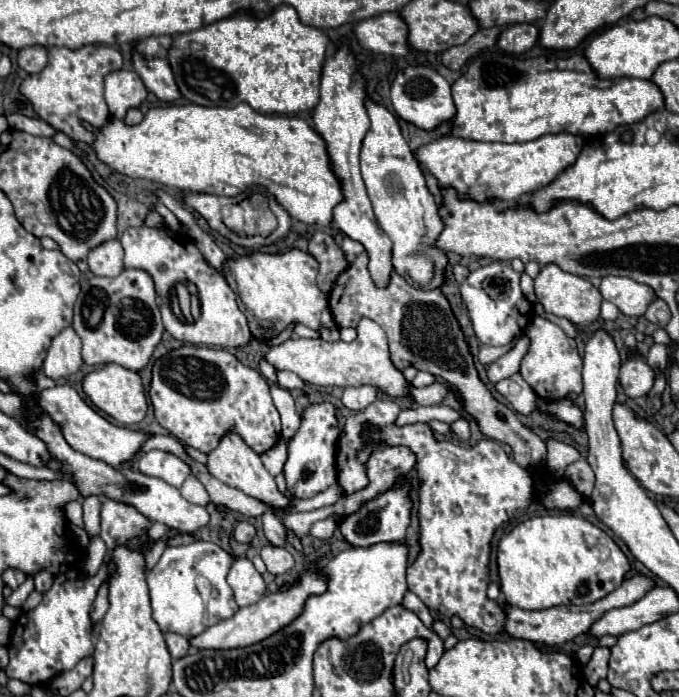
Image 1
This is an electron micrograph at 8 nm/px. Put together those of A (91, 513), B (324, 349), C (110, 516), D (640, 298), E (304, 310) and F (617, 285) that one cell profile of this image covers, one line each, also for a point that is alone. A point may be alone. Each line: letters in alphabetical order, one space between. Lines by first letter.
A
B
C
D F
E

